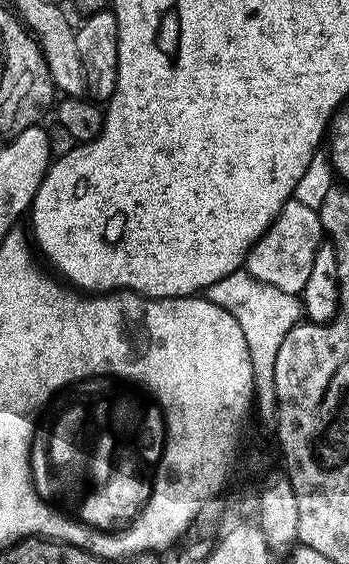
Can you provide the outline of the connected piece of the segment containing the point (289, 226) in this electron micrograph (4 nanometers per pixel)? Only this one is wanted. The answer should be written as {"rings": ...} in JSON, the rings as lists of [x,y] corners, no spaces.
{"rings":[[[292,198],[279,211],[264,236],[248,250],[245,270],[257,280],[285,290],[285,294],[299,296],[309,278],[309,270],[313,270],[313,258],[324,240],[318,211]]]}

